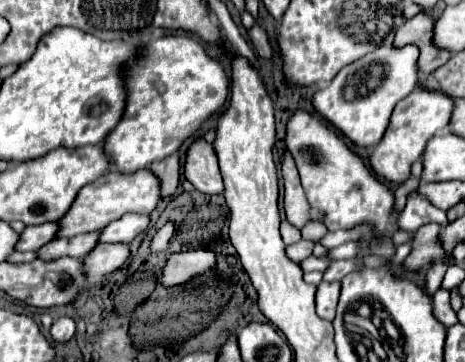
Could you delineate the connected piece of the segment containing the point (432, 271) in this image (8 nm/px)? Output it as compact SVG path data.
M435 262L435 264L427 270L427 276L425 276L425 292L427 292L429 296L435 294L435 290L439 290L445 270L447 270L447 266L443 266L443 264L439 264L439 262Z

